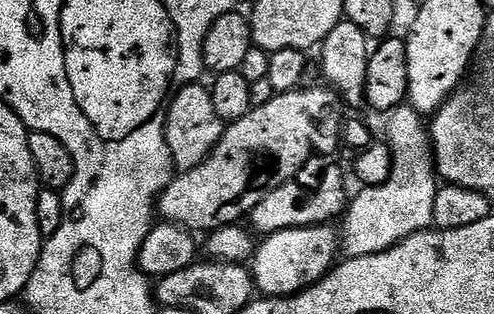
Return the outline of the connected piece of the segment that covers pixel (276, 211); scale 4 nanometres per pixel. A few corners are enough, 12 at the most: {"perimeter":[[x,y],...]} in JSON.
{"perimeter":[[332,167],[311,194],[298,180],[248,215],[255,235],[343,217],[346,178]]}

